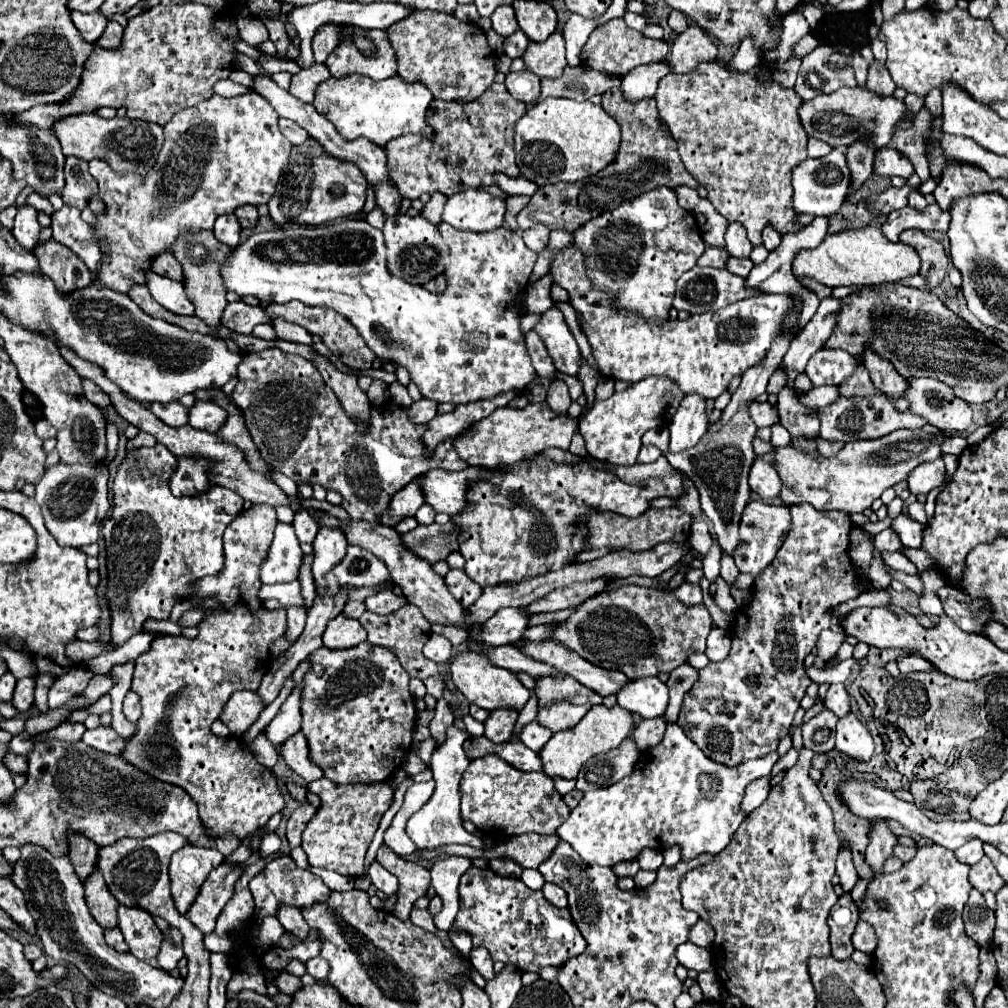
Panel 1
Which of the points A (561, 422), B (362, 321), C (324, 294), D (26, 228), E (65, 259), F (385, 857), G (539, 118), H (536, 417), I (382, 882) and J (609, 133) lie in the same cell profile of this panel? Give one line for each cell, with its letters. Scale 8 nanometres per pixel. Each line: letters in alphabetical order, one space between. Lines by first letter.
A H
B C
D
E
F
G J
I

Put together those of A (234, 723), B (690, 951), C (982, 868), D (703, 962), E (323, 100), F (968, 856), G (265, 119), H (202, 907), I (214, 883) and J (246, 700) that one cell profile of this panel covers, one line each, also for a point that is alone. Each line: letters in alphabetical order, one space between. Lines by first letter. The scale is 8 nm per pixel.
A J
B D
C
E
F
G
H I

